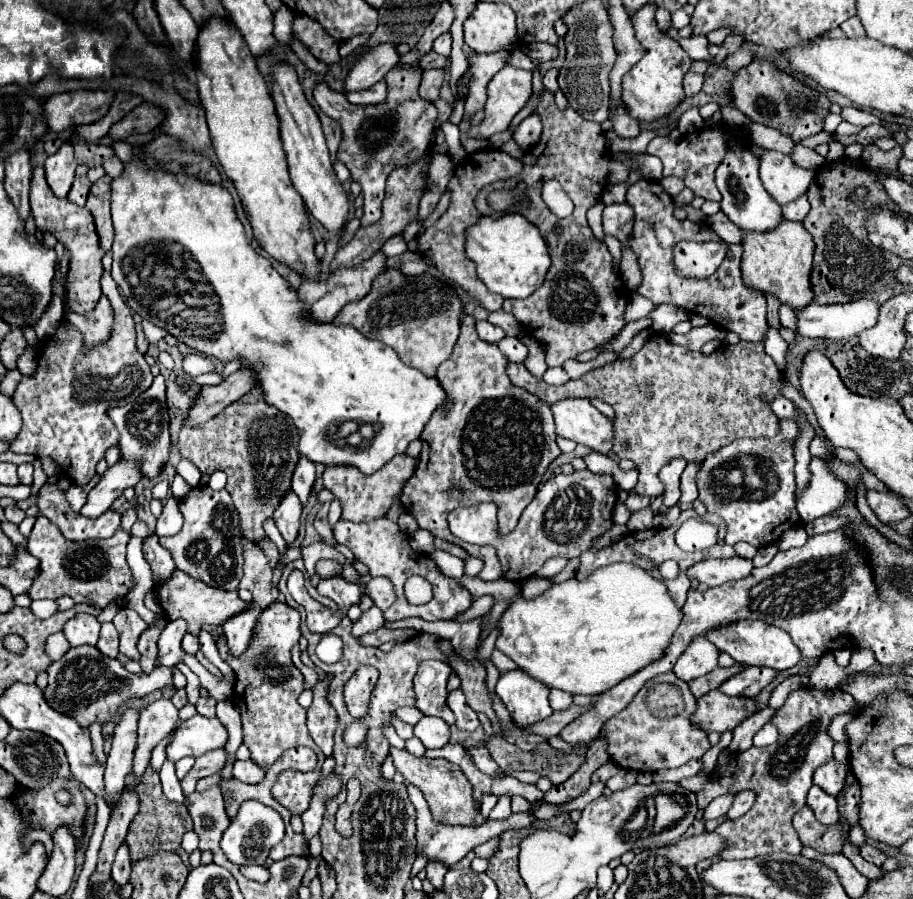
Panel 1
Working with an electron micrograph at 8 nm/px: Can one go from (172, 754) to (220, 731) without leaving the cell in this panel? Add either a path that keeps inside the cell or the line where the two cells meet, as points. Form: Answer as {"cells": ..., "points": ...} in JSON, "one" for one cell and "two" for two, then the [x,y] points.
{"cells":"one","points":[[177,747]]}

